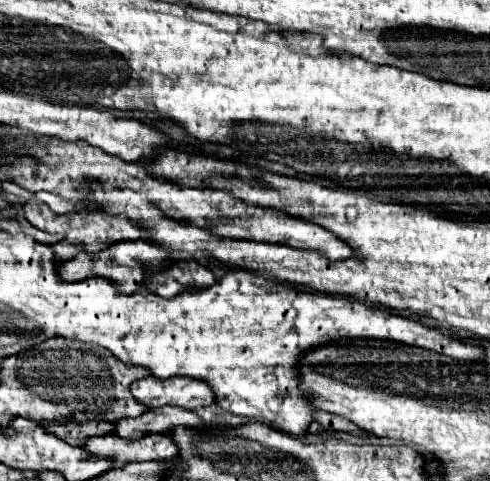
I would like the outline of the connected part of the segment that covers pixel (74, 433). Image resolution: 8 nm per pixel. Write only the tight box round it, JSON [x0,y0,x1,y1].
[46,420,112,446]

